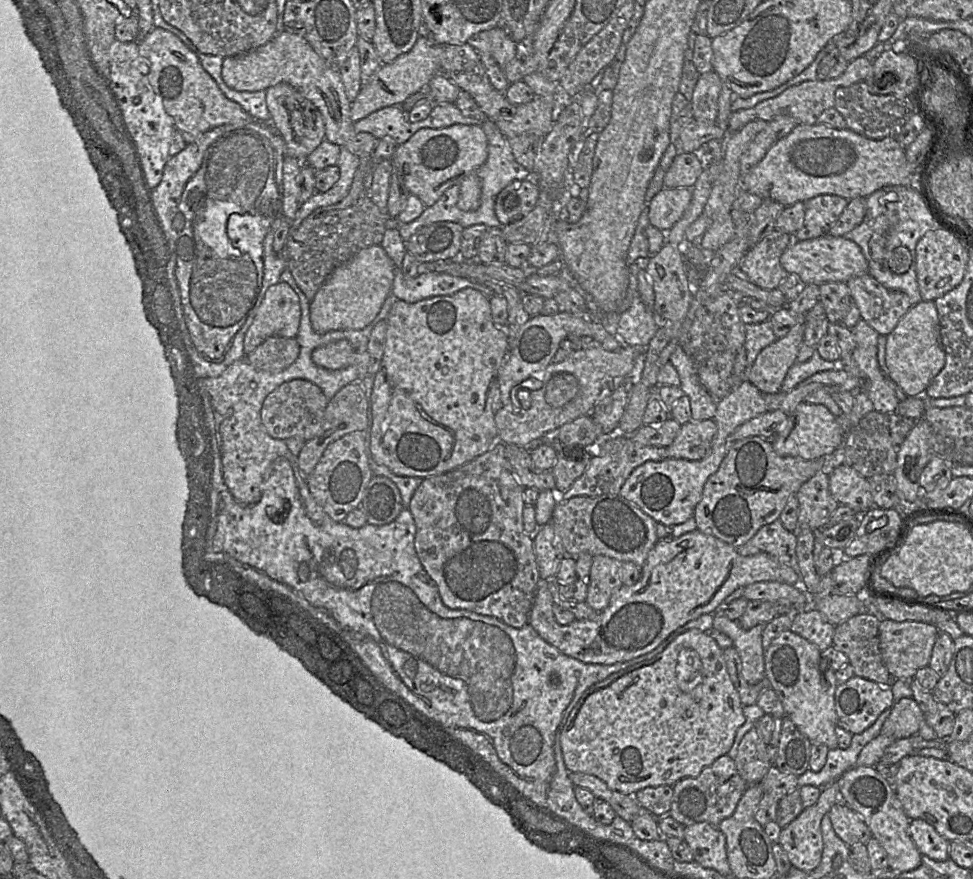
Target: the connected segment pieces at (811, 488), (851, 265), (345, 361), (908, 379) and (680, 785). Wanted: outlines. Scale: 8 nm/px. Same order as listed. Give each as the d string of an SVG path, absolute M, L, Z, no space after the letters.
M829 470L819 471L796 493L799 502L797 529L823 529L839 506L829 490Z
M828 234L808 240L794 239L782 253L780 263L788 274L796 275L804 285L846 283L854 277L868 273L868 262L856 243L843 236L835 237Z
M339 340L314 349L312 361L328 370L339 370L354 365L359 373L359 381L369 374L369 353L358 353L347 340Z
M934 301L913 305L901 318L886 340L887 377L907 396L923 396L933 378L945 365L945 351L939 332L938 312Z
M728 754L722 755L705 767L699 776L681 779L673 785L669 814L685 826L708 822L717 827L722 820L733 814L747 787L748 784L739 774L734 759Z

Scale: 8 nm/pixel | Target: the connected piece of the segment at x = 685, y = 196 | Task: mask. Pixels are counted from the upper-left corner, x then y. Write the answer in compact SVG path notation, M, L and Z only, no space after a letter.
M662 188L648 206L650 224L667 233L682 217L692 199L692 189Z

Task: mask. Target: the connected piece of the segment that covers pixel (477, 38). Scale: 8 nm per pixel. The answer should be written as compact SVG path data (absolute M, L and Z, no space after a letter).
M501 26L478 32L467 42L477 52L489 52L500 67L504 67L518 54L518 44Z

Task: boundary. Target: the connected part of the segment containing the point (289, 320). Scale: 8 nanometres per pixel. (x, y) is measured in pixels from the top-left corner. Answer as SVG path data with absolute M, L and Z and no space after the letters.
M283 281L270 286L245 334L246 355L271 336L296 338L300 320L300 301L294 289Z

